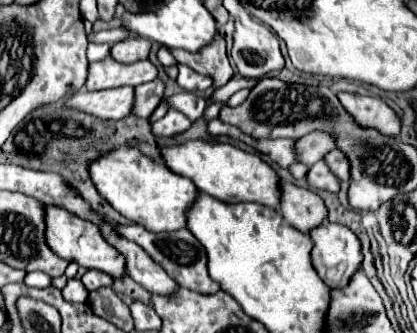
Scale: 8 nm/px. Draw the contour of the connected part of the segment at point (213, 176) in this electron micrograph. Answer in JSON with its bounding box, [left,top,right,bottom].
[164,140,280,208]

